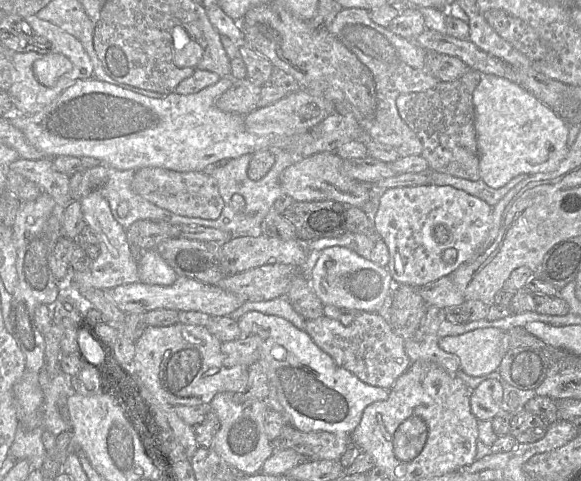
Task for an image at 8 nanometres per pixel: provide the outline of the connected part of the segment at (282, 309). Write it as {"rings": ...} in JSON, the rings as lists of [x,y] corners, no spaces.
{"rings":[[[286,297],[261,302],[245,302],[228,317],[238,321],[243,315],[251,311],[282,317],[301,330],[305,330],[306,327],[305,319],[295,311]]]}

